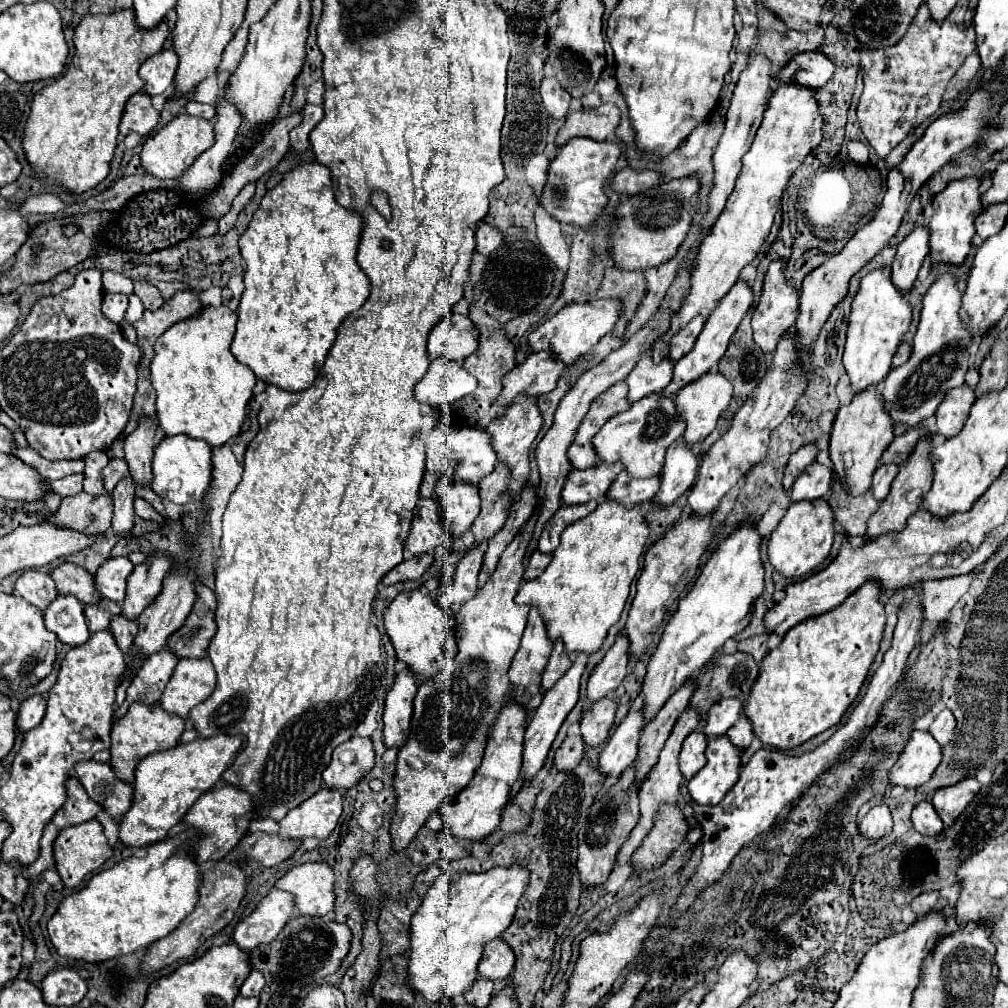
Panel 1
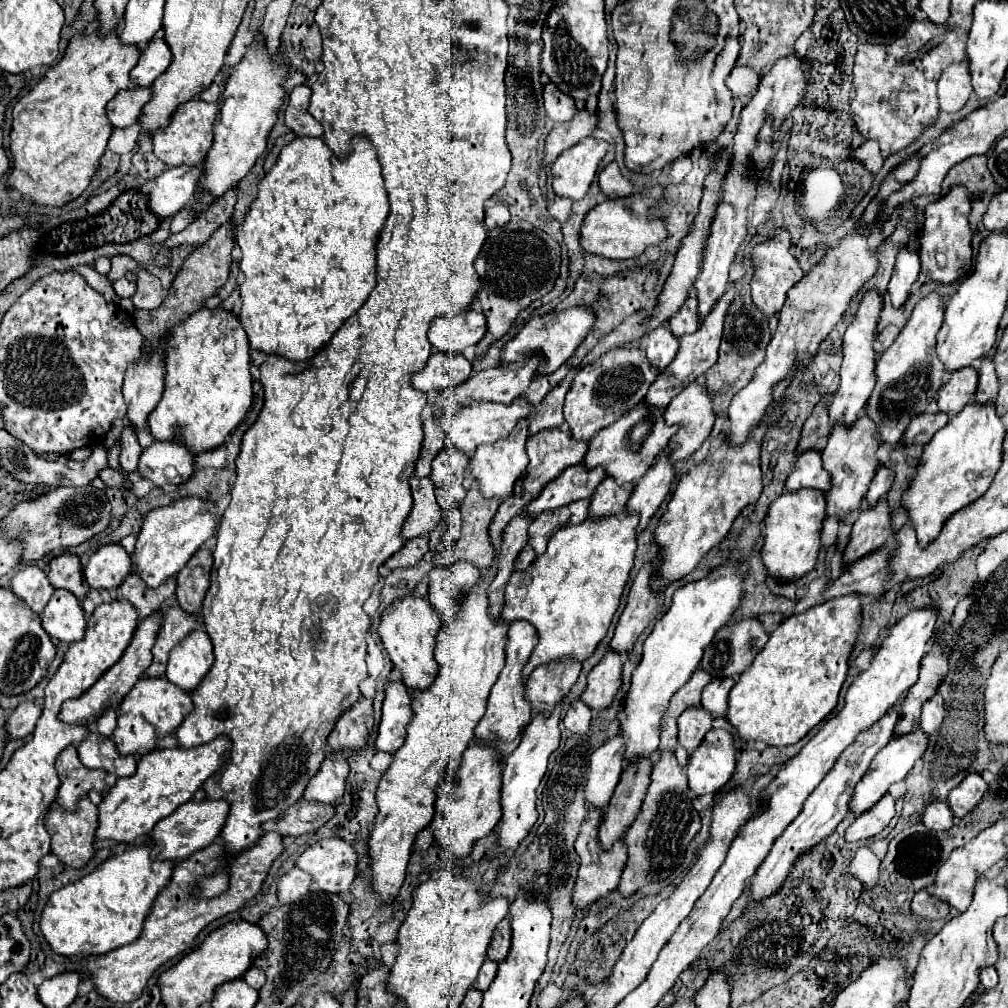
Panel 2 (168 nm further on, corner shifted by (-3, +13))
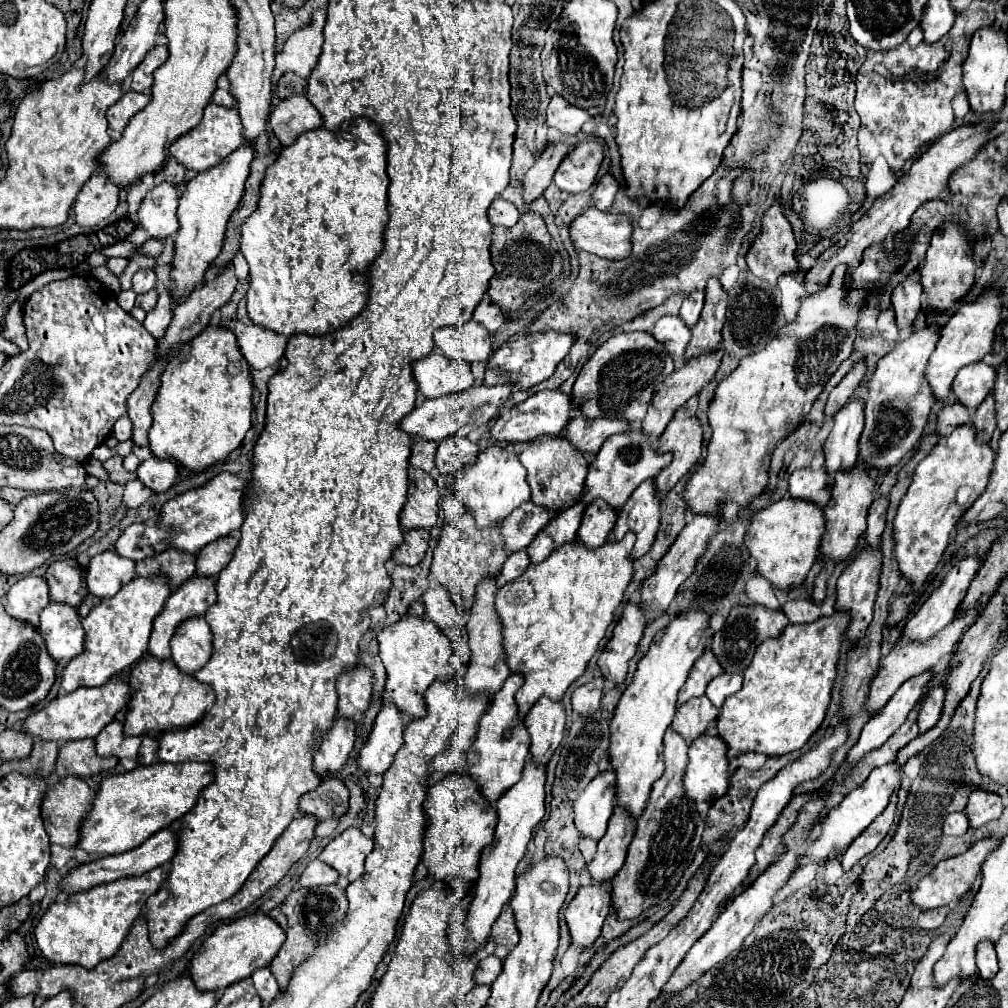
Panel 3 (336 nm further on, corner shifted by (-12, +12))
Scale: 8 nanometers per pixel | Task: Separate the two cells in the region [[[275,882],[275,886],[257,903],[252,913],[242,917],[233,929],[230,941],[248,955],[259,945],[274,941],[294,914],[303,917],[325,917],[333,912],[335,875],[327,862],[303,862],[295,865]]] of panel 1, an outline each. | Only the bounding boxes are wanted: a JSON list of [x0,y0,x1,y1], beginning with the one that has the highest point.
[[275,862,335,917],[230,886,295,955]]

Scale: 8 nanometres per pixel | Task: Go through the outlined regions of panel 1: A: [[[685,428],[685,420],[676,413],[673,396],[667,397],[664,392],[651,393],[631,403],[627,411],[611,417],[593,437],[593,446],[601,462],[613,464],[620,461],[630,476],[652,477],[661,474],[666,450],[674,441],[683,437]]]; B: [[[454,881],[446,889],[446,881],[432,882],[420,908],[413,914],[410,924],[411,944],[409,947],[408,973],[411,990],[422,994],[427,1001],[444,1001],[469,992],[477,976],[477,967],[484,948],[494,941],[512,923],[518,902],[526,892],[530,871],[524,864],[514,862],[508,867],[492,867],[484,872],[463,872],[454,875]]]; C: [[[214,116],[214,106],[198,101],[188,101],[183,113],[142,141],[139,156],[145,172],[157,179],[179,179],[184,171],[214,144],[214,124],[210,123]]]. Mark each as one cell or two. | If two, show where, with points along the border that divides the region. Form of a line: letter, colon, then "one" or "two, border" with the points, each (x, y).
A: one
B: one
C: two, border (183, 111), (196, 116), (209, 120)

